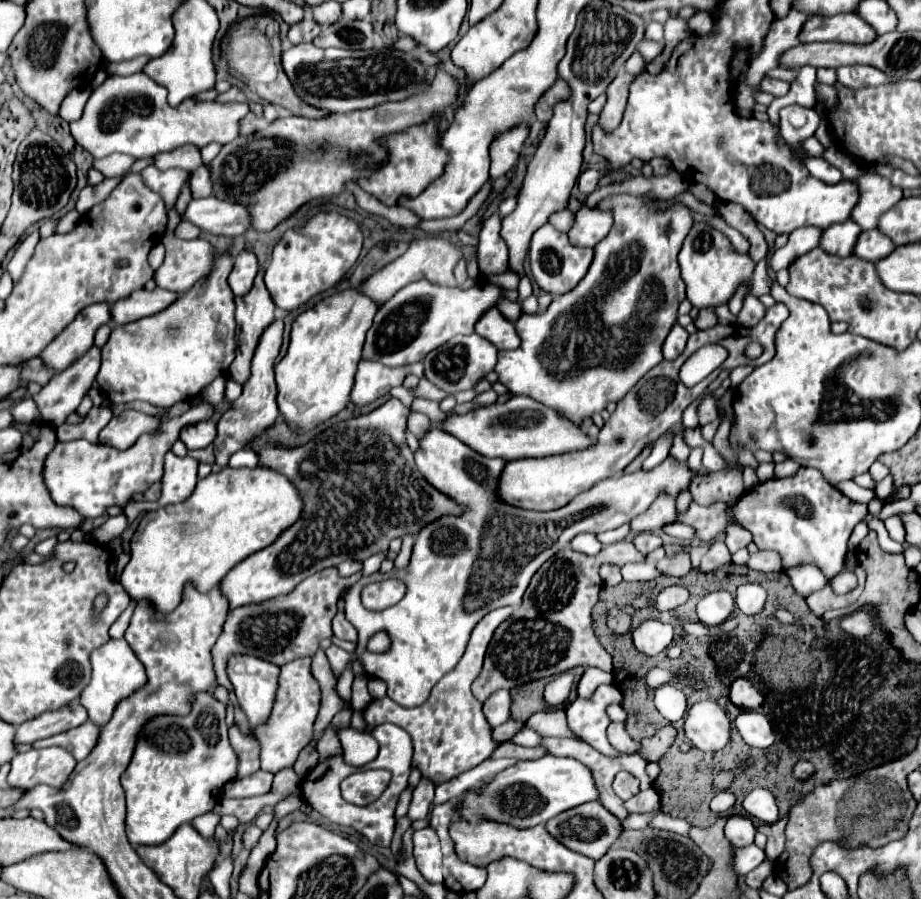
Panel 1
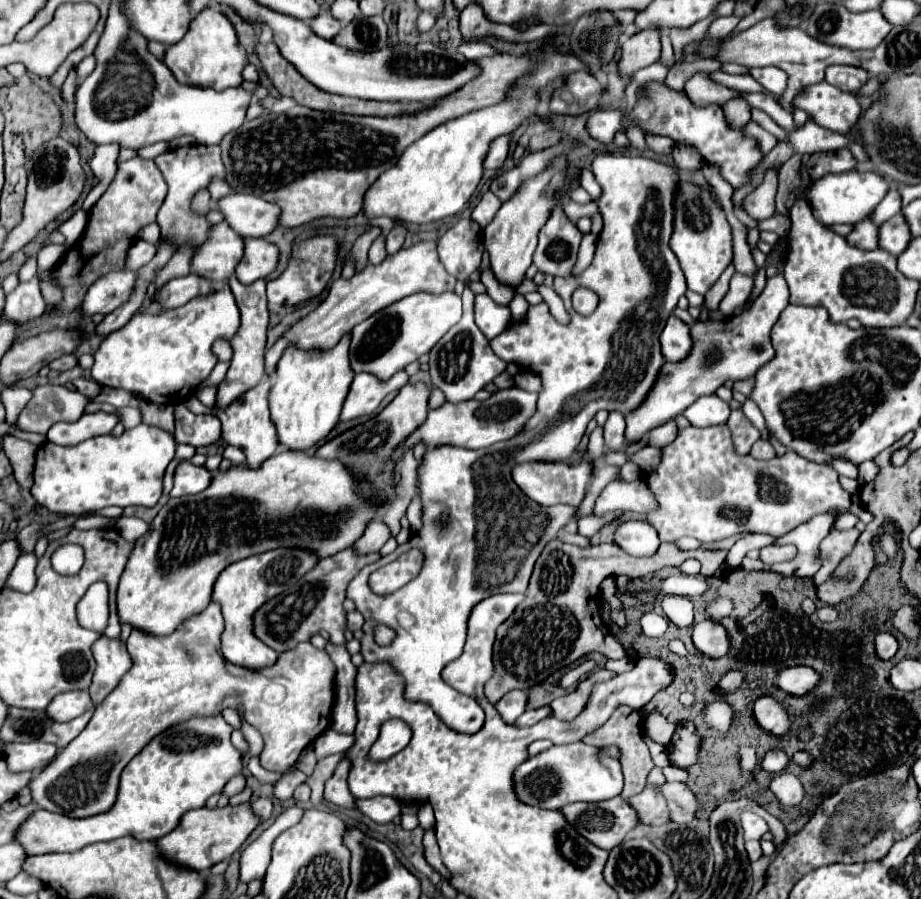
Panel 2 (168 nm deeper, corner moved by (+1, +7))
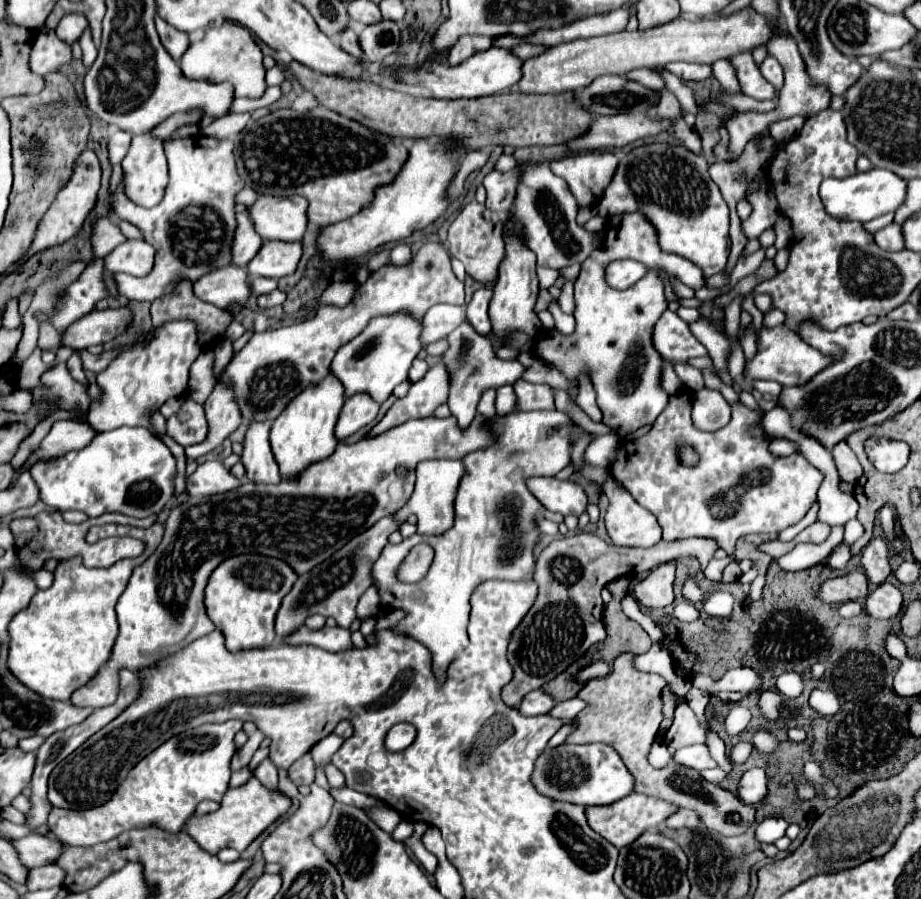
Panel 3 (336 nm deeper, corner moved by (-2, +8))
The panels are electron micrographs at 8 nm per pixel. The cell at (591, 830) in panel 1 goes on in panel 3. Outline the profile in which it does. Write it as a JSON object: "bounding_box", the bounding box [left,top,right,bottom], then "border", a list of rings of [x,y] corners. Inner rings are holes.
{"bounding_box":[586,793,676,847],"border":[[[632,793],[620,801],[614,801],[610,805],[592,805],[586,807],[586,819],[592,831],[596,831],[598,835],[602,835],[606,841],[610,841],[614,847],[624,847],[632,841],[636,841],[646,829],[658,827],[668,815],[672,815],[676,811],[674,805],[664,803],[660,799],[652,799],[640,793]]]}

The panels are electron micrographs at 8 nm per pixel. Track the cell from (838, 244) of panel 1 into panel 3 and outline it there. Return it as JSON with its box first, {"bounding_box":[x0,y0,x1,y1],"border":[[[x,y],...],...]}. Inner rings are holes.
{"bounding_box":[874,223,904,251],"border":[[[892,223],[874,233],[874,243],[884,251],[900,251],[904,249],[904,239],[900,239],[900,225]]]}

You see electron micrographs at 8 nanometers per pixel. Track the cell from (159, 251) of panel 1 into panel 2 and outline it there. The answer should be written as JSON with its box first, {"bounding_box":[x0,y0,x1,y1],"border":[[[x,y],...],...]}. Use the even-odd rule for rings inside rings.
{"bounding_box":[125,240,157,272],"border":[[[135,240],[133,248],[129,248],[129,266],[125,266],[125,270],[131,270],[131,272],[137,272],[141,270],[145,264],[149,264],[149,260],[155,256],[157,248],[155,244],[149,244],[145,240]]]}

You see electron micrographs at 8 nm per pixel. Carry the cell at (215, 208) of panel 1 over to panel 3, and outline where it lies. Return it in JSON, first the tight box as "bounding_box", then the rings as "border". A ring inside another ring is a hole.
{"bounding_box":[248,195,308,241],"border":[[[260,195],[248,207],[248,215],[262,239],[300,241],[308,223],[306,207],[308,201],[304,197]]]}

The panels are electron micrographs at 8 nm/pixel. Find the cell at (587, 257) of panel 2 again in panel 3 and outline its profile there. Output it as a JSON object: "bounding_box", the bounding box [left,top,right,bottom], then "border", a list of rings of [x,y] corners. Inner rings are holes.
{"bounding_box":[558,279,574,313],"border":[[[570,279],[570,281],[564,283],[562,293],[560,293],[560,297],[558,297],[558,303],[560,303],[560,307],[562,307],[566,313],[572,313],[572,311],[574,311],[574,295],[572,295],[572,291],[574,291],[574,281]]]}

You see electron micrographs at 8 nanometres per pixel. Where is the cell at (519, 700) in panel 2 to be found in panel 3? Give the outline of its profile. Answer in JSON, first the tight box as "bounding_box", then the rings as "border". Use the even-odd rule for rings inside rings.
{"bounding_box":[518,689,554,717],"border":[[[536,689],[532,693],[526,693],[518,705],[518,711],[526,717],[532,717],[532,715],[544,715],[548,713],[550,709],[554,707],[554,701],[550,695],[544,695],[542,689]]]}

